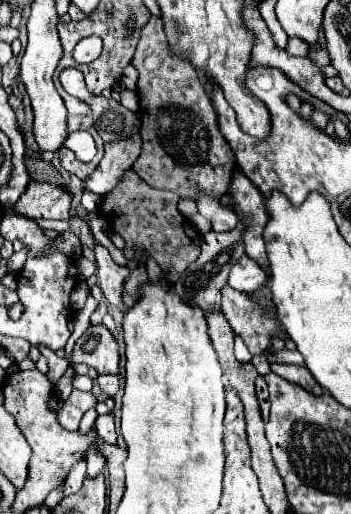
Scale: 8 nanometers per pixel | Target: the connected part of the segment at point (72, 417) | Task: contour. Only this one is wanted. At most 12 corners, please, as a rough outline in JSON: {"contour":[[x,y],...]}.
{"contour":[[72,390],[58,412],[66,430],[78,430],[82,414],[96,406],[92,392]]}

